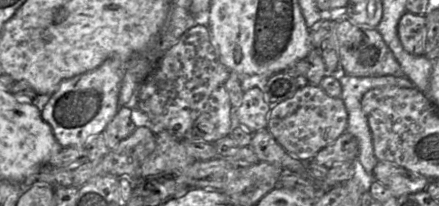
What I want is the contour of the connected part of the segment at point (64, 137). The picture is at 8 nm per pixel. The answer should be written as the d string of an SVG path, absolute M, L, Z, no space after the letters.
M110 58L97 68L59 84L43 106L41 117L50 125L62 148L83 147L89 139L104 132L119 109L118 95L123 75L123 63L119 59Z

